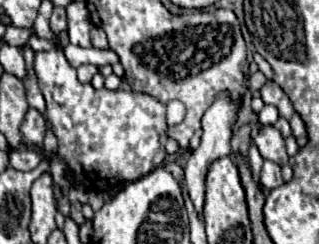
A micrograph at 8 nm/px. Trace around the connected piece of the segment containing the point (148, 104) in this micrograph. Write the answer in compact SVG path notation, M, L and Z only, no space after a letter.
M59 48L47 52L35 52L33 70L37 84L47 102L47 118L53 126L53 132L59 140L59 154L69 164L73 172L73 182L87 190L111 190L125 182L135 182L147 176L151 170L163 166L167 156L167 122L165 122L165 104L155 100L149 94L135 94L131 90L95 90L91 84L81 84L75 70L65 60L65 54Z

